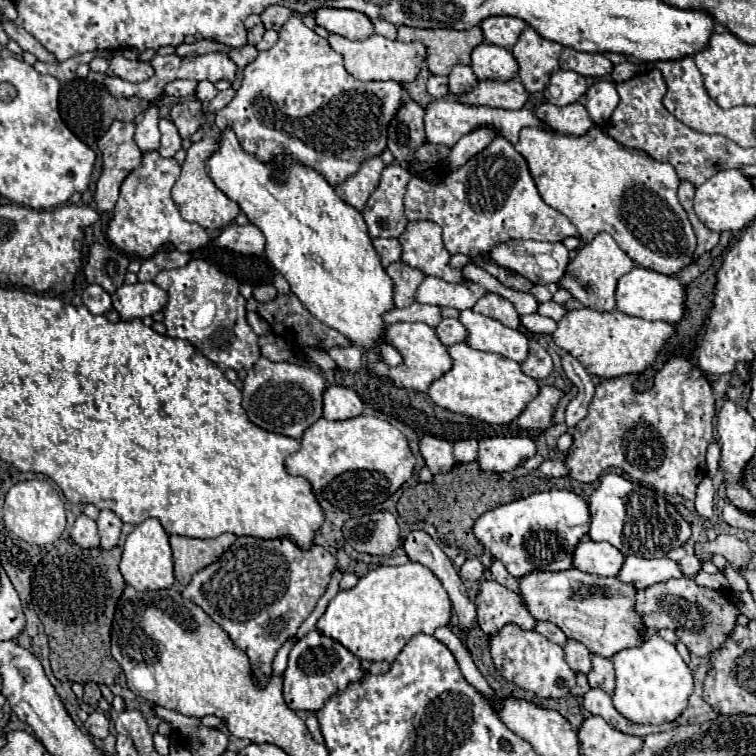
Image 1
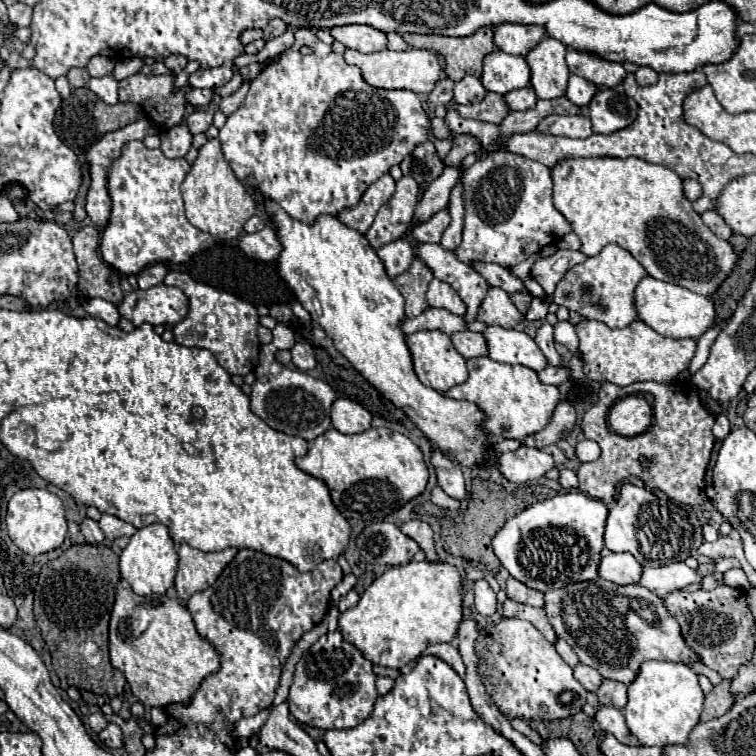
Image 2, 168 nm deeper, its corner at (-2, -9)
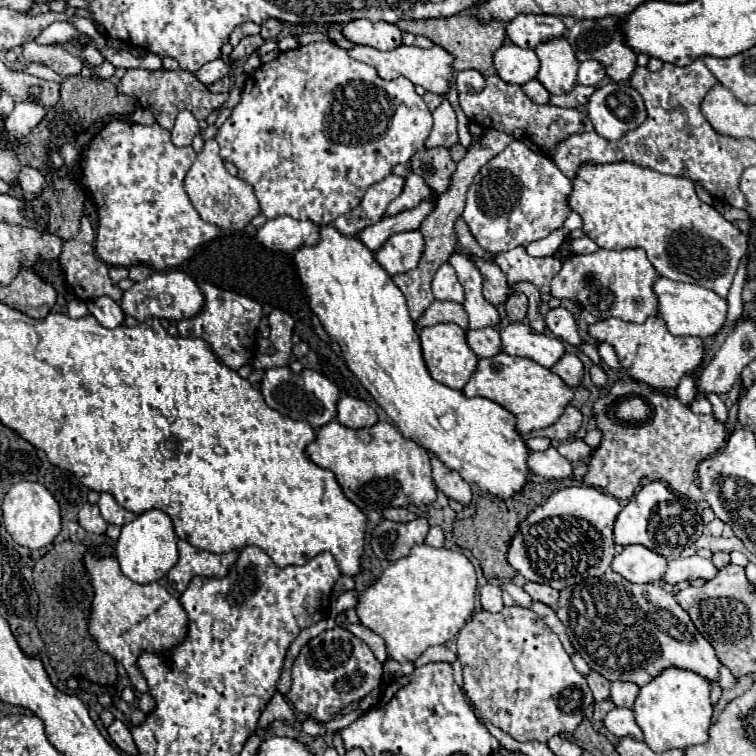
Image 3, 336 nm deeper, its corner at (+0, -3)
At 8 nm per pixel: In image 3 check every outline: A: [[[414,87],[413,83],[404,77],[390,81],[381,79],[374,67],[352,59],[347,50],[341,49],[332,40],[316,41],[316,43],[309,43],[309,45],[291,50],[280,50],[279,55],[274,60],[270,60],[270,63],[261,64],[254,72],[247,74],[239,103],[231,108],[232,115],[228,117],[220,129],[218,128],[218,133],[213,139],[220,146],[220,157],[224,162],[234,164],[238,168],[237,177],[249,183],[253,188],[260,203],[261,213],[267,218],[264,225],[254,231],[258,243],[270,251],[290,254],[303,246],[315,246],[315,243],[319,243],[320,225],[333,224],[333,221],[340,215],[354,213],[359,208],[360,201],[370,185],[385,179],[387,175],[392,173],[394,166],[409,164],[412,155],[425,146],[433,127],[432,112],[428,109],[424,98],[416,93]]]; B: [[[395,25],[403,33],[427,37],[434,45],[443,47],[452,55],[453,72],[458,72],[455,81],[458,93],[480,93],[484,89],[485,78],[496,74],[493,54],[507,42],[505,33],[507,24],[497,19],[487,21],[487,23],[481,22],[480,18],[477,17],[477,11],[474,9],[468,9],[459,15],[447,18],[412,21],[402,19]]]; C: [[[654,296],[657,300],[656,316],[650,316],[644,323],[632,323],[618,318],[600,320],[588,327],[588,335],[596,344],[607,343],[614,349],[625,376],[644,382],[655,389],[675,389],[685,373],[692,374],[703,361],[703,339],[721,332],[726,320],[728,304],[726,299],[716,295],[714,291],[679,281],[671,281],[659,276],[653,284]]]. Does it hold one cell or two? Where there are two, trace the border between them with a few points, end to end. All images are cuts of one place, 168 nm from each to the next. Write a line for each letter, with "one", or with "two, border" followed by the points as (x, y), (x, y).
A: two, border (267, 219), (287, 215), (299, 220), (310, 219), (319, 225)
B: two, border (458, 72), (471, 68), (477, 70), (485, 77)
C: two, border (656, 316), (672, 334), (694, 335), (702, 339)

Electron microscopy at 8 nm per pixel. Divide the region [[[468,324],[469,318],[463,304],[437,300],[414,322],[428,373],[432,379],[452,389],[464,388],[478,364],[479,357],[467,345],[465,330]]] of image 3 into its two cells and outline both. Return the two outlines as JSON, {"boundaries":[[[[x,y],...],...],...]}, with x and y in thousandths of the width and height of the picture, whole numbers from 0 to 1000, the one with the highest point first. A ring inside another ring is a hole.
{"boundaries":[[[[578,398],[561,411],[550,426],[548,426],[552,438],[561,435],[561,433],[570,433],[579,430],[579,427],[601,427],[616,437],[620,429],[619,417],[610,401],[602,398]]],[[[579,427],[579,430],[561,433],[553,439],[561,480],[563,480],[571,501],[598,515],[610,516],[614,513],[628,491],[634,474],[619,459],[615,437],[601,427]]]]}

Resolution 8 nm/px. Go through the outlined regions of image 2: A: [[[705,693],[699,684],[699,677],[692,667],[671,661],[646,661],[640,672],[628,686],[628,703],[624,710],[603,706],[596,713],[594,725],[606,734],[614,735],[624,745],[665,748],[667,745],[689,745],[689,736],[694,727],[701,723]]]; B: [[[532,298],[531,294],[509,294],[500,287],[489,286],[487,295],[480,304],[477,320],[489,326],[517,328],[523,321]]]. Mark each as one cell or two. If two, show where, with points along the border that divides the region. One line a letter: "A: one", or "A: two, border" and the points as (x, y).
A: two, border (623, 710), (627, 728), (640, 743)
B: two, border (510, 294), (511, 303), (522, 316)

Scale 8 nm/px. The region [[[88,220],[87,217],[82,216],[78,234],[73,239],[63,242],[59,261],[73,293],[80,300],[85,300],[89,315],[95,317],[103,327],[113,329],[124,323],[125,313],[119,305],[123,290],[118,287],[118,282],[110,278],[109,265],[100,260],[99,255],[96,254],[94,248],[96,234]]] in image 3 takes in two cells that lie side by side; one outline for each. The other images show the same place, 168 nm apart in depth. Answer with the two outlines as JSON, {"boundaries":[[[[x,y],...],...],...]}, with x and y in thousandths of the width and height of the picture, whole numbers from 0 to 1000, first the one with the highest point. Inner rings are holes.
{"boundaries":[[[[108,286],[103,310],[97,316],[83,320],[82,335],[78,340],[79,351],[85,356],[89,374],[106,397],[119,397],[126,393],[142,392],[151,396],[153,401],[157,401],[163,393],[163,384],[156,380],[156,373],[151,373],[146,368],[144,351],[132,344],[131,337],[127,336],[124,328],[127,310],[116,291],[115,287]]],[[[126,393],[112,399],[118,417],[126,419],[136,433],[149,435],[164,427],[165,414],[147,393]]]]}

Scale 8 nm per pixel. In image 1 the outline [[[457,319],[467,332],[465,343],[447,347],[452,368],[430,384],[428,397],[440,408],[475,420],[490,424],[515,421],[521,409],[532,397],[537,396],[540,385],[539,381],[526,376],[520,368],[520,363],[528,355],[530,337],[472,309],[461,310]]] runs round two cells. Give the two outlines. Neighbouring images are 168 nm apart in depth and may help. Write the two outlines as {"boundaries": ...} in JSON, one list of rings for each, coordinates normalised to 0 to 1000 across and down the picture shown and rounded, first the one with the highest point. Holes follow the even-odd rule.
{"boundaries":[[[[624,409],[610,410],[604,422],[618,439],[615,455],[622,460],[661,468],[685,480],[696,475],[701,446],[687,437],[672,434],[659,423],[626,413]]],[[[612,452],[591,459],[598,487],[566,512],[565,522],[574,534],[606,548],[648,561],[672,561],[684,554],[704,525],[710,524],[714,505],[696,497],[688,480],[661,468],[627,463]]]]}

